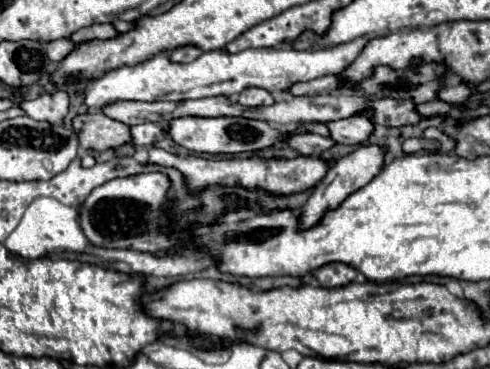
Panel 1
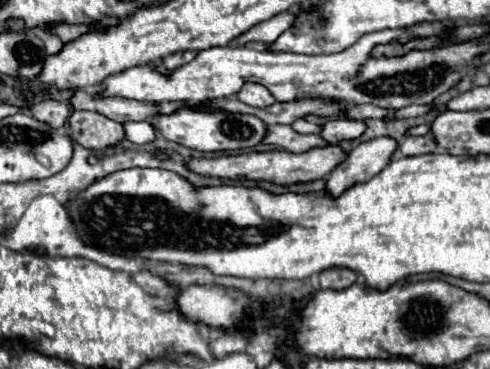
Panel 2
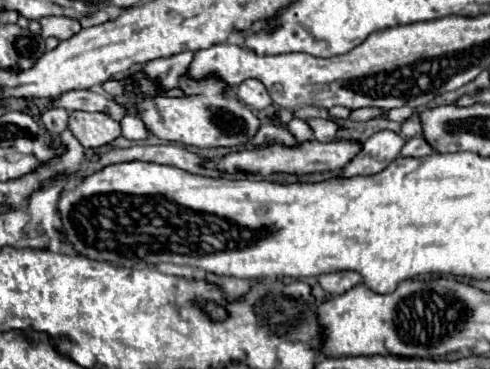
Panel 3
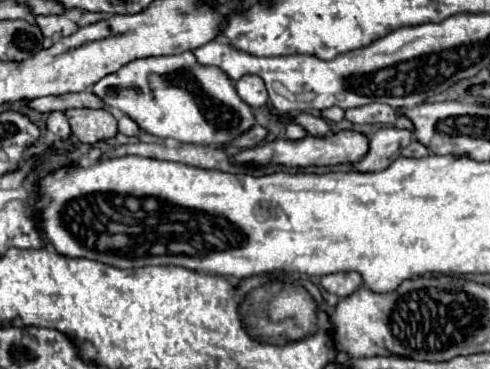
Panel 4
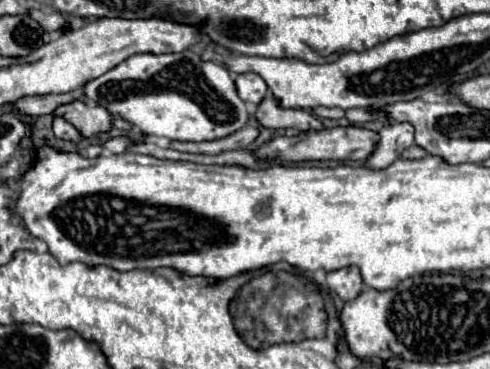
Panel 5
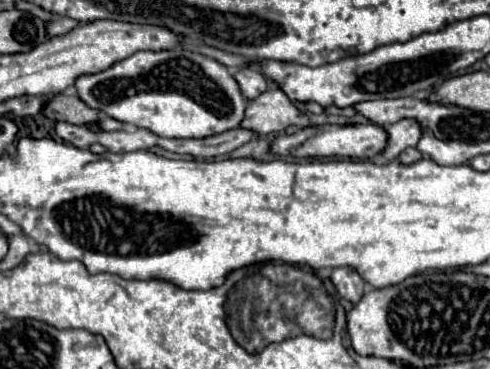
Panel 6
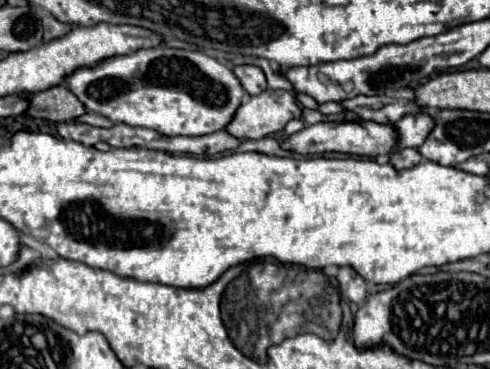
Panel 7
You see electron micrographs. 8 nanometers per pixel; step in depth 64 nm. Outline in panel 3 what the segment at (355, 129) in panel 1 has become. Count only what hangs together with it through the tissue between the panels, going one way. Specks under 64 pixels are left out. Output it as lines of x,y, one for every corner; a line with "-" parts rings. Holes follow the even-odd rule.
314,118
314,120
310,120
308,124
312,126
314,136
316,136
318,142
332,142
332,140
336,138
338,130
340,130
338,122
334,122
334,120
320,120
320,118

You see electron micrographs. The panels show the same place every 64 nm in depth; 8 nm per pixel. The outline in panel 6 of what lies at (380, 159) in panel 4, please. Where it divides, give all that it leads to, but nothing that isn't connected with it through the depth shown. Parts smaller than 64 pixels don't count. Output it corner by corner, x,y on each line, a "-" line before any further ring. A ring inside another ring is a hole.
400,120
396,124
390,124
384,130
388,134
388,142
386,142
380,156
386,162
396,160
402,150
406,150
410,146
416,146
416,142
420,140
420,126
416,124
416,120

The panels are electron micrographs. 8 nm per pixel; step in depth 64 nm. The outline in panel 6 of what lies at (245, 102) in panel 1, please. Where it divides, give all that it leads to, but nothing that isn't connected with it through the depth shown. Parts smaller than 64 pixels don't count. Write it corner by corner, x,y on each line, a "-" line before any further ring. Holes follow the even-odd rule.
250,66
240,68
234,78
240,84
240,90
242,90
242,94
244,94
246,100
254,100
256,96
260,96
260,92
268,90
266,78
256,68
250,68

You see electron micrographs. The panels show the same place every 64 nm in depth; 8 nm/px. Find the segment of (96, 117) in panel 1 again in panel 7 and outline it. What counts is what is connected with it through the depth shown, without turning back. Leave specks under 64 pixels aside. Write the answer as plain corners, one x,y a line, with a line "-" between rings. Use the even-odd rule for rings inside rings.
64,86
38,92
30,100
32,102
26,114
34,118
44,118
50,122
72,122
86,114
84,104
80,104
80,100
76,100
76,96
72,96
72,92
68,92

